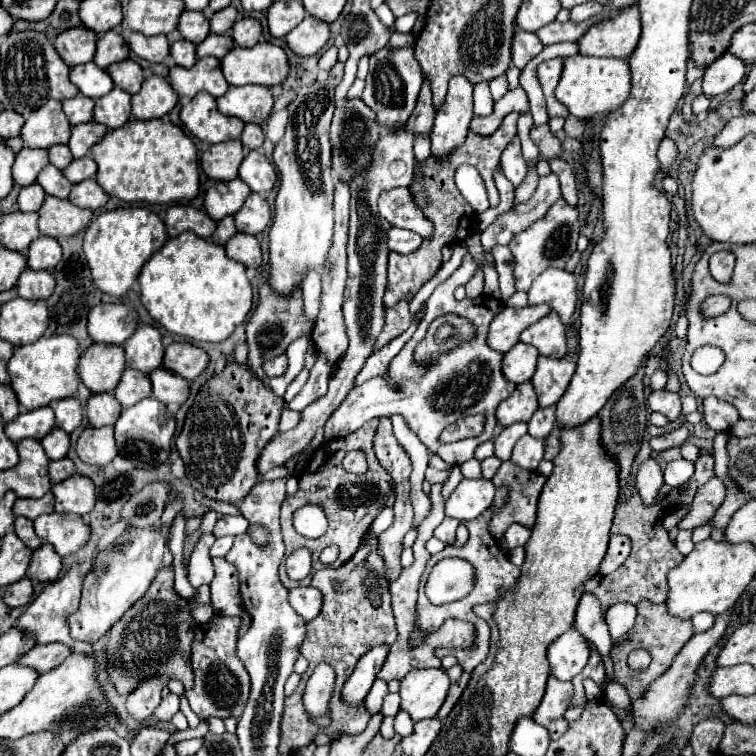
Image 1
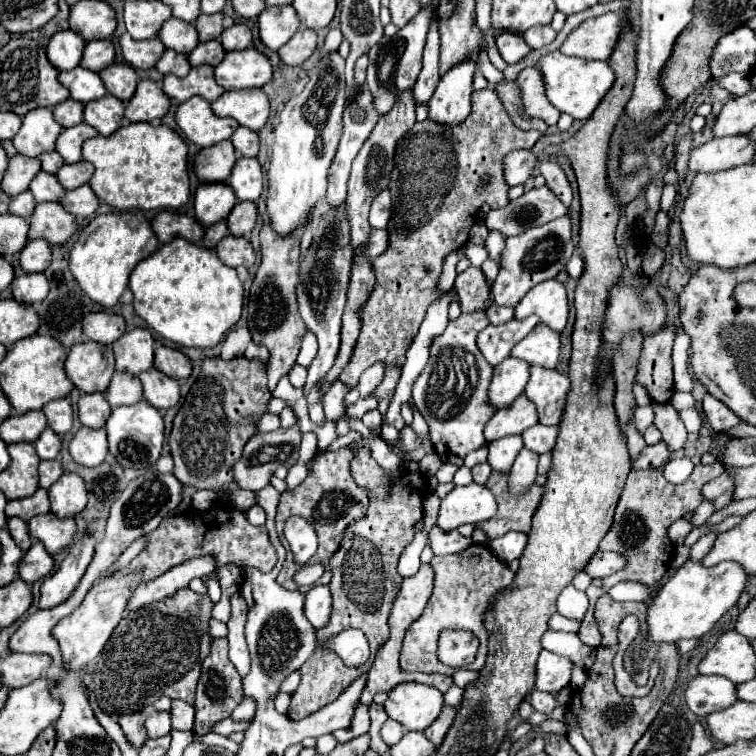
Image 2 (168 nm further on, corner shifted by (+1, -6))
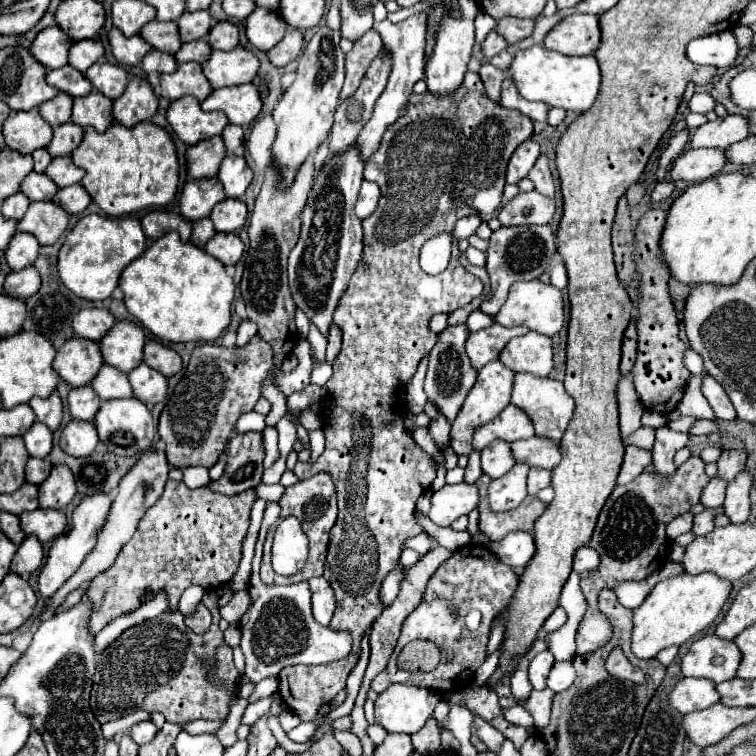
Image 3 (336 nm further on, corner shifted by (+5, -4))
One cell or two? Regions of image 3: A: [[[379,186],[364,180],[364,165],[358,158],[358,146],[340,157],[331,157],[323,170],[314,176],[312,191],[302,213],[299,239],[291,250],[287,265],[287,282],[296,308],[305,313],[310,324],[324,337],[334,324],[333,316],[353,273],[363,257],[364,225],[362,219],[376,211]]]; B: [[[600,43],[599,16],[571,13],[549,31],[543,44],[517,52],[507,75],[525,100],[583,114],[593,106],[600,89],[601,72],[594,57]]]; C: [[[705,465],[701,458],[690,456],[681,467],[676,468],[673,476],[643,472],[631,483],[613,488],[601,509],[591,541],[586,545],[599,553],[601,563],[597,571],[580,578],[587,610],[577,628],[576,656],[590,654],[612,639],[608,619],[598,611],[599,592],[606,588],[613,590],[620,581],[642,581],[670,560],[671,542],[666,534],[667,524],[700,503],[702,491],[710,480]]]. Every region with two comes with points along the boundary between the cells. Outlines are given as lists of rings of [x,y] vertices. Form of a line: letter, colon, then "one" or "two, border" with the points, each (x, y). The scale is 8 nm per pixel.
A: two, border (363, 179), (355, 203), (355, 214), (361, 220)
B: two, border (541, 44), (565, 55), (593, 55)
C: one

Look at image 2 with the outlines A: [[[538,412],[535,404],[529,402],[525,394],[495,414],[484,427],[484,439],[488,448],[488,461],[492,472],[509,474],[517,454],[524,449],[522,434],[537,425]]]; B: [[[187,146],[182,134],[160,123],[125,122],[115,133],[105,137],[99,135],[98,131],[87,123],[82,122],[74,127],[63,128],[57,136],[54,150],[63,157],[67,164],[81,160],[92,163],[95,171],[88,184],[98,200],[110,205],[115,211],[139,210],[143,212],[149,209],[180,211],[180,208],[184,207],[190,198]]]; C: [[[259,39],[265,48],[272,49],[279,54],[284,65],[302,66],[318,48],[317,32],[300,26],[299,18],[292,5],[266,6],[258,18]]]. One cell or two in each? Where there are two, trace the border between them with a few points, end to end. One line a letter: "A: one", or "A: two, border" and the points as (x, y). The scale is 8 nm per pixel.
A: two, border (521, 436), (519, 434), (510, 434), (486, 444)
B: two, border (97, 134), (81, 145), (82, 159)
C: two, border (299, 25), (298, 29), (275, 51)

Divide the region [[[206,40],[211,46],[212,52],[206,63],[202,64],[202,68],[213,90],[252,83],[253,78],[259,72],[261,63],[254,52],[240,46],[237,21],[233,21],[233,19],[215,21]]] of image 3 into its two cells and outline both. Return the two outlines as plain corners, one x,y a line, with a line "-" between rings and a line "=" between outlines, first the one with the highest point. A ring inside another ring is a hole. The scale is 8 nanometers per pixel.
233,19
215,21
206,40
211,50
229,51
240,46
237,21
=
241,46
229,51
212,50
209,59
202,64
213,90
252,83
260,66
254,52

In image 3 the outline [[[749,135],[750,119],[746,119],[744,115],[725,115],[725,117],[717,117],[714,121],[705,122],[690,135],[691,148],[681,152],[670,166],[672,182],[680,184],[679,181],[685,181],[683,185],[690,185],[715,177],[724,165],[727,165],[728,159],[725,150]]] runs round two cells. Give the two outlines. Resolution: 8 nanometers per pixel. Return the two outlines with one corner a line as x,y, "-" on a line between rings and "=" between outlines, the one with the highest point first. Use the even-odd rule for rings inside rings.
734,114
707,121
690,135
690,147
714,147
722,150
750,135
750,119
=
714,147
690,148
674,159
670,166
672,182
690,185
715,177
727,165
725,150

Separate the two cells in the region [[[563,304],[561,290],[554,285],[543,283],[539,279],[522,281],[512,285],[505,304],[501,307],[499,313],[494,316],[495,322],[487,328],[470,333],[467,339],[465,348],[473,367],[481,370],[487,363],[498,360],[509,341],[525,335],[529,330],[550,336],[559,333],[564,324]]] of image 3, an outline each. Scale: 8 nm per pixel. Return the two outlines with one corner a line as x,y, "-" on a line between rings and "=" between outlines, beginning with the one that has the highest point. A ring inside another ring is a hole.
539,279
522,281
510,287
505,304
494,318
496,323
505,327
525,325
532,331
554,336
561,331
564,324
563,304
562,292
554,285
543,283
=
494,322
487,328
470,333
465,348
471,364
481,370
487,363
498,360
509,341
525,335
529,330
525,325
505,327

